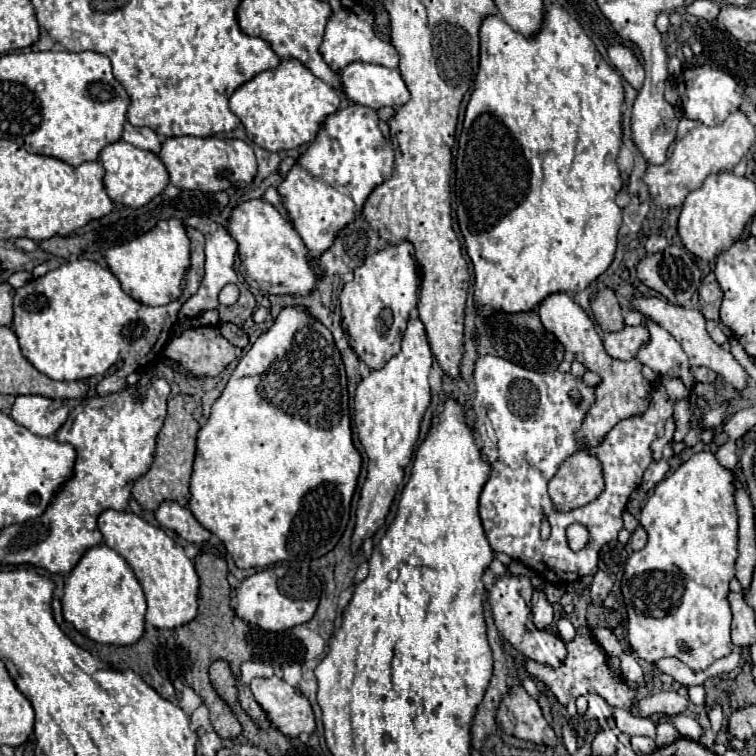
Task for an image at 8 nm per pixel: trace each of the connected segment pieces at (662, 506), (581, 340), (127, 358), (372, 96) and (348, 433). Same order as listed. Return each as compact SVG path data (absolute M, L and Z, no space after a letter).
M702 451L702 453L692 455L688 461L684 461L670 477L664 477L654 487L654 493L648 499L648 503L642 507L640 525L648 533L648 545L642 551L632 553L632 557L626 563L626 573L624 573L624 579L622 579L622 595L624 595L624 603L626 603L626 611L628 611L628 643L640 659L658 661L662 657L676 657L682 663L686 663L692 671L704 671L716 659L720 659L720 657L724 657L732 651L732 641L730 641L732 613L730 613L730 603L726 601L726 593L728 593L728 583L736 573L734 563L736 563L736 557L738 557L738 549L736 549L736 543L738 543L738 513L736 513L736 503L734 503L734 491L736 491L734 479L736 479L734 471L722 467L714 453Z
M550 293L546 299L542 299L536 307L542 325L554 333L558 337L558 341L564 345L566 351L574 353L574 357L584 363L588 367L588 371L596 371L602 377L602 383L596 387L596 403L592 405L590 413L586 415L582 429L578 431L578 439L588 443L588 445L598 445L598 441L620 421L626 417L634 417L638 413L642 413L642 409L646 409L646 397L650 393L650 385L648 381L642 377L642 363L638 359L630 359L630 361L620 361L610 357L604 351L602 339L594 329L594 323L590 321L590 317L582 311L582 307L578 303L574 303L574 299L564 293Z
M184 225L190 245L192 245L192 255L190 255L190 271L186 275L186 289L182 295L174 301L170 301L164 307L148 307L138 301L134 301L130 295L126 295L120 287L120 281L114 277L110 269L104 269L96 265L94 261L88 259L76 259L60 265L54 271L48 271L44 277L30 279L24 287L16 289L14 293L14 331L22 349L22 355L44 375L56 381L76 381L76 379L88 379L94 375L106 373L116 361L124 361L130 371L140 369L156 361L164 349L164 339L162 331L168 331L176 317L180 307L188 297L192 297L202 283L202 273L204 273L204 235L190 227Z
M350 63L340 71L344 93L350 101L380 107L400 107L410 99L410 91L396 69L372 63Z
M288 305L280 311L274 319L274 325L262 333L256 343L248 349L248 353L240 359L238 367L234 369L224 393L212 405L212 413L204 427L198 431L196 441L196 461L190 479L190 511L198 519L202 527L210 533L218 535L224 543L226 551L232 555L236 567L250 569L250 567L268 567L276 561L310 561L326 555L334 549L334 543L342 537L348 517L350 517L350 501L356 489L356 481L360 475L362 457L352 443L352 429L350 429L350 413L348 413L348 391L346 391L346 373L340 359L340 351L334 345L332 333L314 319L306 307L302 305Z

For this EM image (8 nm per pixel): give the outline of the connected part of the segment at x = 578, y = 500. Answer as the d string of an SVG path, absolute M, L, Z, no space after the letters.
M578 451L560 465L556 477L548 483L548 491L558 511L570 511L598 497L602 485L602 467L598 459Z

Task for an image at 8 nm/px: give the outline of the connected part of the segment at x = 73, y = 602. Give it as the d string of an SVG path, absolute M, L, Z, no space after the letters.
M96 545L84 553L78 565L70 571L62 597L64 619L70 621L82 635L110 645L132 645L144 633L146 599L142 585L130 565L108 545Z

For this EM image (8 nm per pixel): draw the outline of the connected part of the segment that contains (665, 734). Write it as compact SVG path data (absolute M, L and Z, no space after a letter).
M660 721L658 725L656 725L656 745L658 747L666 747L666 745L670 745L670 743L674 743L676 739L680 739L680 733L676 731L676 727L672 725L672 723L668 723L668 721Z

